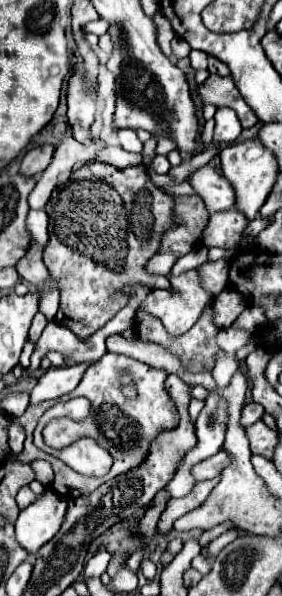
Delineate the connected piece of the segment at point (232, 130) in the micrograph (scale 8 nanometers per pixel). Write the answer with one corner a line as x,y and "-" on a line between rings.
229,107
217,109
213,141
215,143
233,143
239,137
239,133
241,133
241,123
239,123
235,111

